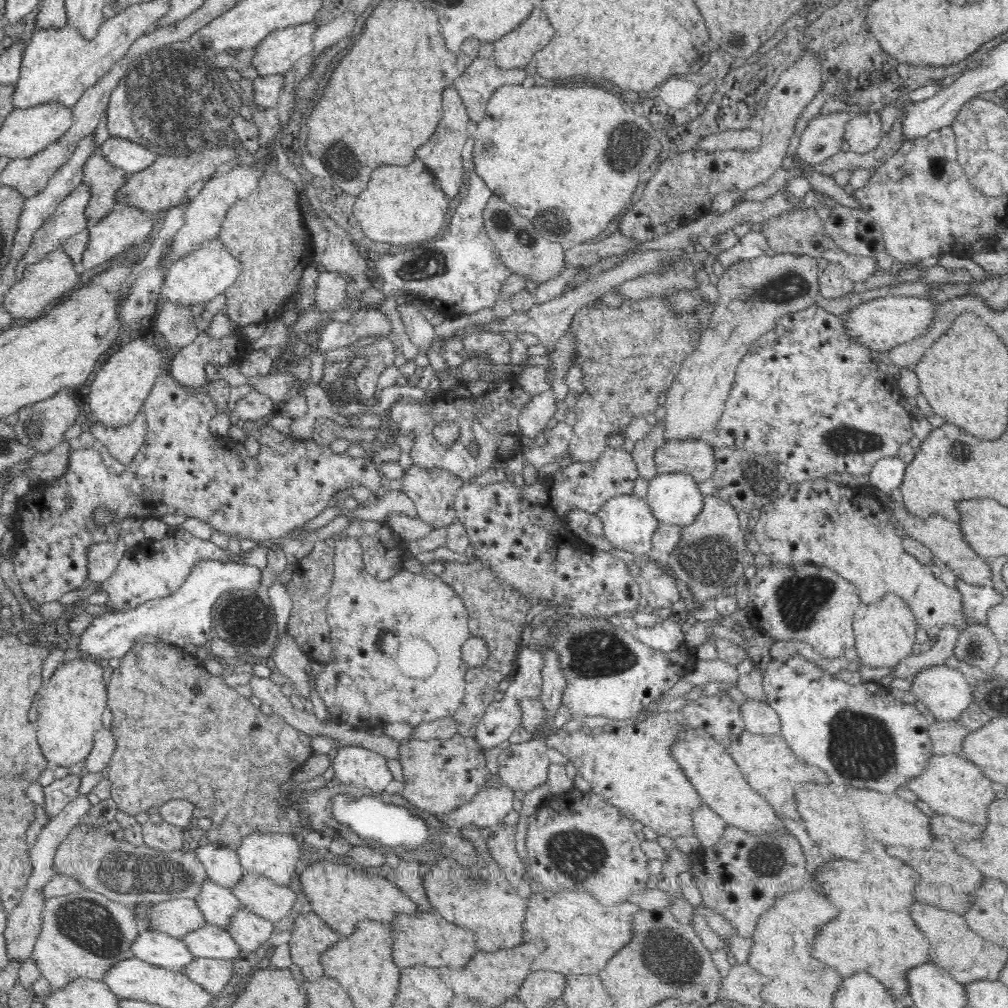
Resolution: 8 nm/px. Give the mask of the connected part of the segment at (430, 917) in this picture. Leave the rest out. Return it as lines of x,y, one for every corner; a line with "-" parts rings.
436,910
420,912
420,914
398,914
389,924
392,927
394,944
392,944
393,962
402,966
428,964
433,968
462,968
468,964
477,950
472,950
472,931
450,925

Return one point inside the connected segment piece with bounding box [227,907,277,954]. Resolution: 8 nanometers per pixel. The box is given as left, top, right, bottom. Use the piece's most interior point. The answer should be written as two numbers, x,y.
250,931

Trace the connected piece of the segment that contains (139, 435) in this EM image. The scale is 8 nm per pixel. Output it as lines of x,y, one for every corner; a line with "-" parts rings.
143,410
128,425
122,427
104,427
100,420
91,418
91,421
91,435
108,449
110,455
124,465
130,464
145,444
147,420

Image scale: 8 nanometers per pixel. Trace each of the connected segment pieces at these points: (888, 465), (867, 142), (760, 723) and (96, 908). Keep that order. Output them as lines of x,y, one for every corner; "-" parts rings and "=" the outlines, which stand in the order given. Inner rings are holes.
899,457
882,458
870,470
872,487
881,494
889,495
892,490
902,485
907,464
=
870,108
870,114
860,112
856,117
846,119
843,140
848,142
849,150
866,154
880,144
883,134
879,113
876,108
=
749,699
739,707
744,729
750,733
768,736
780,731
779,716
768,703
=
90,890
46,899
42,923
31,958
53,989
80,977
101,980
116,963
133,958
130,946
141,930
131,908

